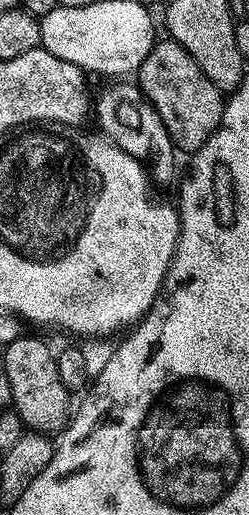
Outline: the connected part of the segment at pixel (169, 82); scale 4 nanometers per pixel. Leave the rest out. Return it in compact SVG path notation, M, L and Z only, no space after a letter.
M169 38L159 39L154 49L144 58L136 73L136 83L146 95L146 100L160 114L175 149L182 148L187 154L193 154L212 138L220 126L224 107L224 94L196 66L192 54L181 48Z

